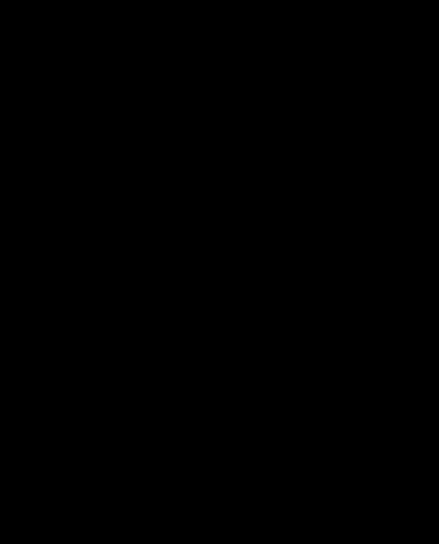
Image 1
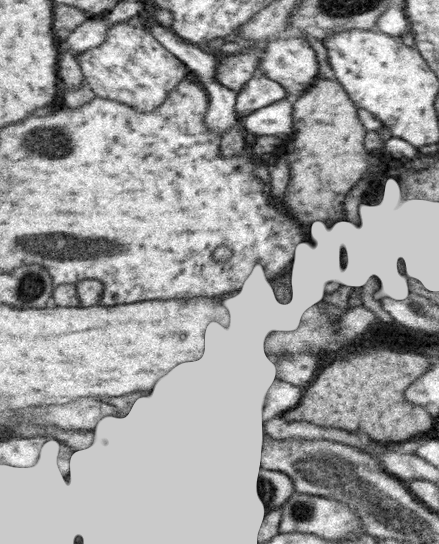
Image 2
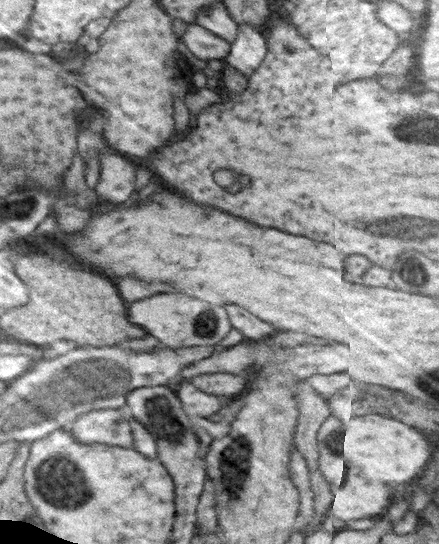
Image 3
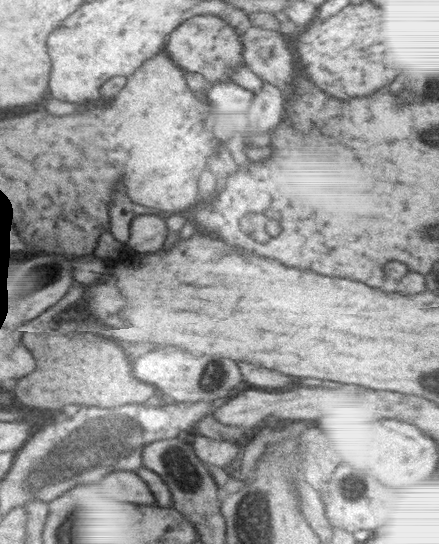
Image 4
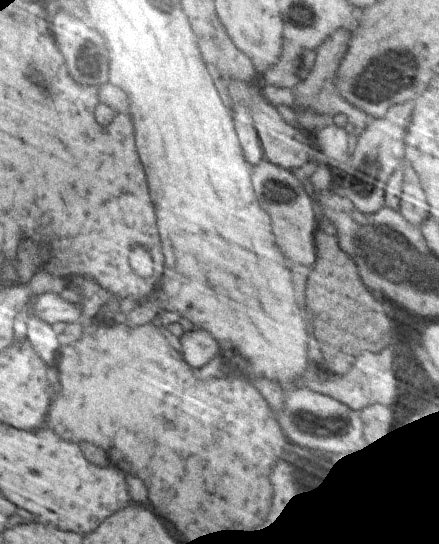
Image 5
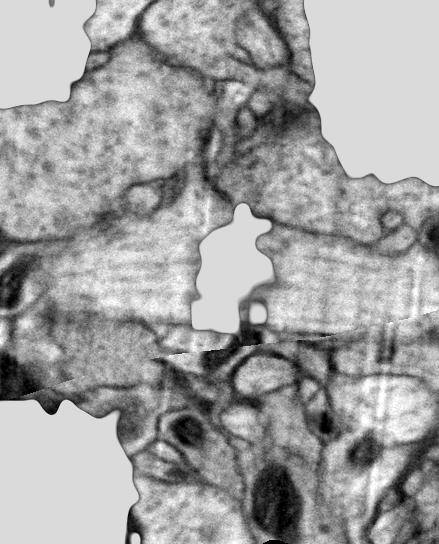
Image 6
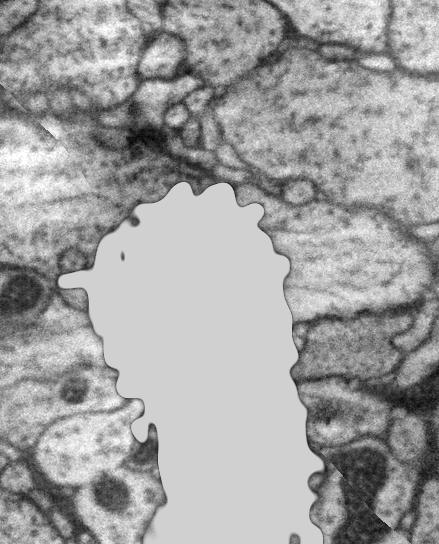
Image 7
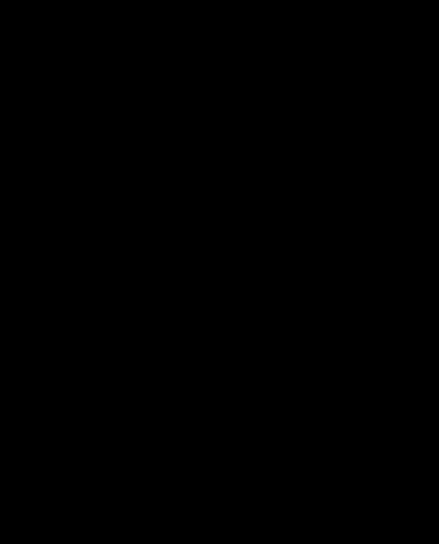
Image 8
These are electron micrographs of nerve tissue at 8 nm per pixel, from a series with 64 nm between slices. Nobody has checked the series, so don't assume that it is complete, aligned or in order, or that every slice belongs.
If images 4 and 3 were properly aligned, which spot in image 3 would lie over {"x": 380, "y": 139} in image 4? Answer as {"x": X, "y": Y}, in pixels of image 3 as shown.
{"x": 357, "y": 131}

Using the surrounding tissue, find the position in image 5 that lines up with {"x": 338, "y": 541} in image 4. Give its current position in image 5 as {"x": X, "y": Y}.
{"x": 350, "y": 0}

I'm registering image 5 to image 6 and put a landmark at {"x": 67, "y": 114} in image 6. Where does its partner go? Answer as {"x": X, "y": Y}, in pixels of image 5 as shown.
{"x": 151, "y": 451}

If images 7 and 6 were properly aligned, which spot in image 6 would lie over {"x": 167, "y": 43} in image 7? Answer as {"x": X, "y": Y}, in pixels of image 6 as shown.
{"x": 258, "y": 31}

